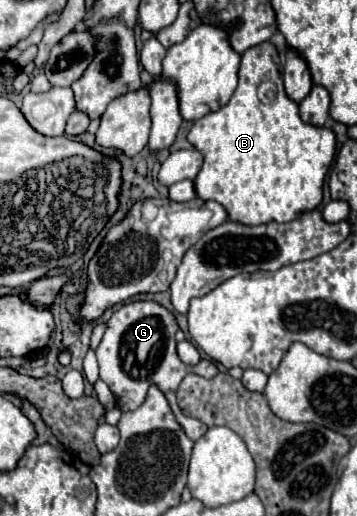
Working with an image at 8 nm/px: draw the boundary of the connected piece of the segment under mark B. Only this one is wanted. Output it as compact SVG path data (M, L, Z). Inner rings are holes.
M270 42L252 46L242 54L240 82L230 102L220 110L210 112L200 120L194 120L188 132L188 140L194 144L196 150L204 154L204 166L194 180L198 198L220 202L228 210L230 220L242 222L248 226L266 224L266 222L290 222L300 212L314 210L322 202L324 178L336 154L336 134L332 130L324 126L304 124L300 120L298 104L288 98L282 86L280 54L276 46ZM264 80L270 80L278 86L278 96L270 104L262 104L256 96L256 90Z

